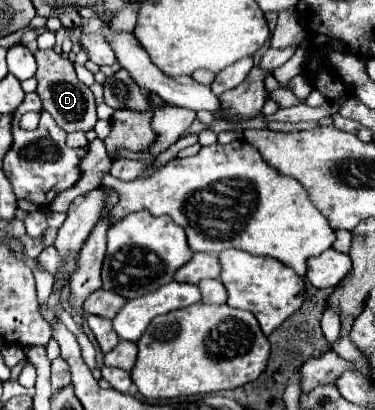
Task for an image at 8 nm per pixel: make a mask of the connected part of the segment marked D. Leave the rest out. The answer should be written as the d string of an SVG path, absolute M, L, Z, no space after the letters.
M52 49L50 51L36 51L34 57L38 63L38 71L36 71L38 89L36 89L36 93L40 95L44 109L58 121L58 125L64 131L90 131L90 129L94 129L94 123L98 121L94 97L92 97L90 89L78 81L72 61L58 55Z

